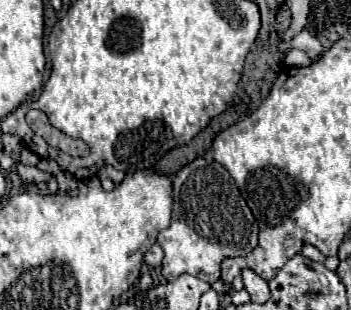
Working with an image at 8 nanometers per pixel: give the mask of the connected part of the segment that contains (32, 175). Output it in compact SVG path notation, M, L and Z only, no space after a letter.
M19 164L19 166L17 166L17 174L21 176L21 180L31 182L31 184L49 182L49 178L51 178L49 172L43 172L43 170L35 168L35 166L25 166L25 164Z

